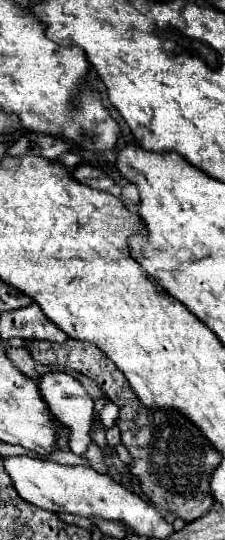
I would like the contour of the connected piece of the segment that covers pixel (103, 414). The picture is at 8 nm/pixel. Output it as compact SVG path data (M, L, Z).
M106 403L104 405L104 409L100 411L100 415L98 415L98 419L102 421L102 425L104 427L114 427L116 425L116 419L118 419L118 407L114 405L114 403Z

